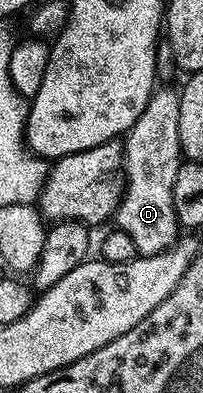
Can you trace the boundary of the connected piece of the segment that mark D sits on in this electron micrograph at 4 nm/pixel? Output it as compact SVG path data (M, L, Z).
M157 87L153 97L147 103L143 115L132 125L123 137L125 150L125 193L115 214L116 228L131 235L131 243L135 243L138 254L143 257L159 255L164 249L172 249L179 239L179 226L175 207L173 206L173 188L175 175L179 175L179 167L183 163L181 144L179 143L179 93L173 87Z

